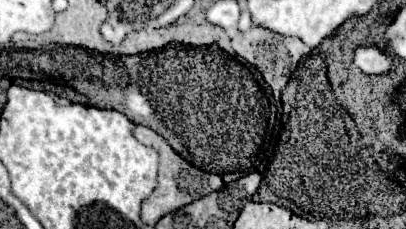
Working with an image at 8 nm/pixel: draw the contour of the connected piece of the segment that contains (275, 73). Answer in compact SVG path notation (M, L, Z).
M254 26L252 30L246 30L246 32L238 32L234 38L232 38L232 48L238 56L242 56L246 62L250 62L256 70L260 70L260 74L264 76L266 84L270 86L276 102L280 100L280 92L282 88L288 84L292 72L296 70L300 58L304 54L310 52L310 48L306 44L302 44L300 40L294 40L294 38L282 38L274 32L266 32L266 28L258 28Z

